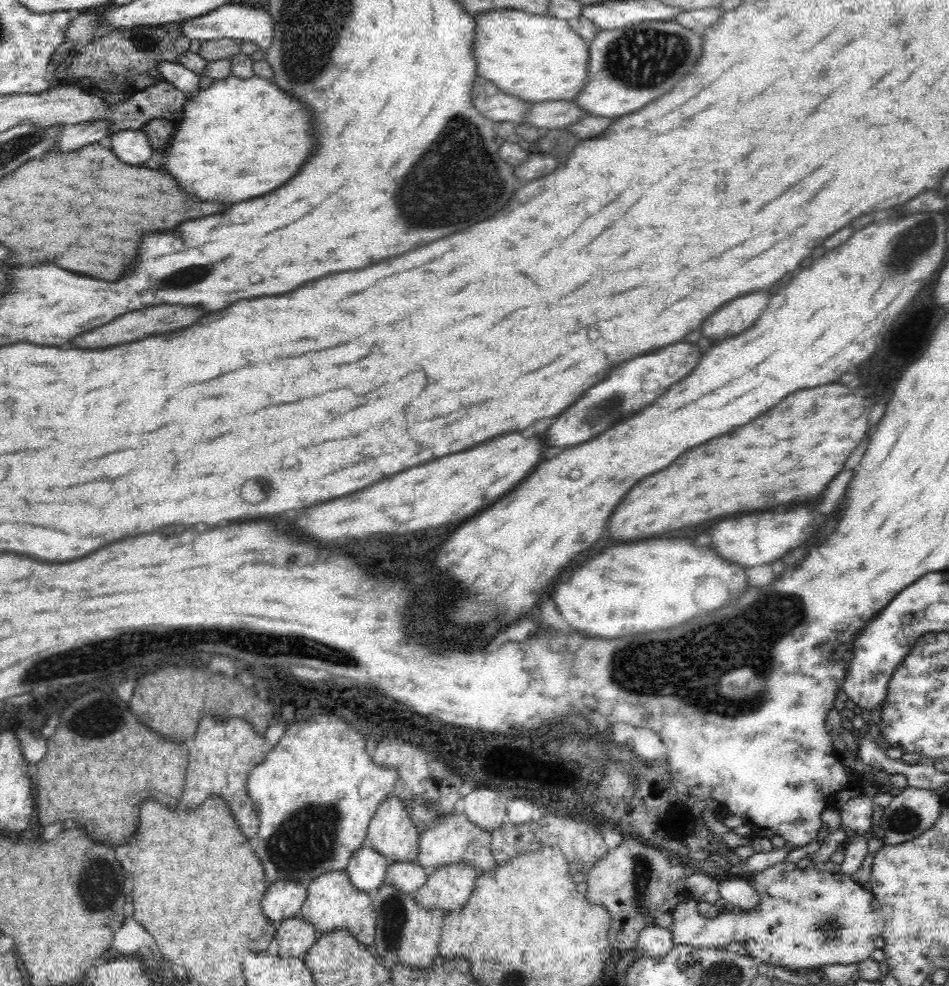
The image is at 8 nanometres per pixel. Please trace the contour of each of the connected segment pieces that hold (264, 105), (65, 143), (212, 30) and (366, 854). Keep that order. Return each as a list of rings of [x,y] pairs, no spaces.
[[[231,74],[222,80],[214,81],[193,99],[187,99],[184,106],[184,115],[180,120],[174,122],[174,130],[174,135],[168,140],[168,146],[164,146],[164,150],[160,152],[162,168],[166,172],[170,172],[170,176],[174,176],[174,180],[178,180],[178,184],[182,184],[182,188],[186,188],[186,192],[190,192],[190,196],[198,196],[200,200],[218,200],[220,204],[234,204],[234,202],[250,200],[250,198],[262,196],[262,194],[266,194],[270,190],[276,190],[278,186],[284,184],[284,180],[290,180],[298,172],[298,168],[304,164],[304,160],[310,156],[310,150],[314,148],[312,118],[310,118],[308,110],[298,100],[294,100],[286,92],[282,92],[282,89],[277,84],[274,84],[271,79],[261,78],[256,75],[242,79]]]
[[[90,122],[65,125],[62,129],[62,136],[58,139],[53,150],[57,152],[68,152],[78,150],[86,144],[98,143],[108,138],[108,124],[106,122]]]
[[[238,2],[230,3],[205,15],[186,19],[178,22],[180,33],[188,40],[198,40],[199,42],[214,40],[214,39],[234,39],[237,41],[247,40],[254,42],[258,48],[266,50],[272,44],[274,36],[272,30],[272,17],[266,8],[252,9],[244,7]]]
[[[366,839],[364,846],[350,857],[346,875],[360,892],[373,896],[385,883],[385,874],[390,862],[381,853],[374,851]]]

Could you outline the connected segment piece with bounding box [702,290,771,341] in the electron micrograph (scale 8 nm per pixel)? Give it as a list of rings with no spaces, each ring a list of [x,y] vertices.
[[[762,290],[724,304],[702,324],[702,336],[722,341],[749,330],[765,310],[770,297]]]

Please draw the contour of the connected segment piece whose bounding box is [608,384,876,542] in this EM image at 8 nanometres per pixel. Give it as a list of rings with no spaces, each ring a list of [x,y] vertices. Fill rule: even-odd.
[[[826,384],[818,388],[798,390],[786,396],[782,404],[770,408],[770,412],[764,412],[762,418],[758,416],[756,420],[734,430],[732,434],[718,436],[706,442],[704,448],[692,448],[690,452],[684,452],[678,460],[674,460],[670,468],[664,468],[654,476],[642,478],[642,482],[636,484],[612,512],[608,520],[610,536],[618,542],[642,540],[668,530],[678,530],[704,520],[712,520],[722,514],[756,512],[782,504],[814,500],[814,496],[820,496],[824,492],[826,484],[842,470],[842,464],[862,442],[868,428],[868,414],[876,400],[874,394],[870,394],[870,390],[866,388],[860,388],[860,398],[856,398],[856,388],[852,390],[844,386],[844,392],[840,388],[840,384]]]

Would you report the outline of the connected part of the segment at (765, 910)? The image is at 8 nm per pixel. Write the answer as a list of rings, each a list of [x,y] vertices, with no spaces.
[[[776,863],[768,870],[758,871],[752,878],[752,887],[759,894],[759,904],[754,909],[740,914],[720,914],[714,918],[704,918],[697,909],[697,901],[688,898],[673,912],[674,927],[672,946],[686,945],[694,948],[722,946],[732,940],[742,942],[747,955],[760,958],[760,962],[771,966],[784,966],[787,970],[816,969],[816,966],[833,964],[862,963],[876,950],[877,941],[885,927],[882,905],[876,897],[862,886],[853,882],[850,876],[828,874],[821,866],[808,865],[806,870],[796,868],[792,863]]]

